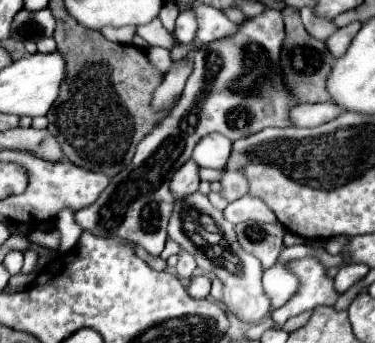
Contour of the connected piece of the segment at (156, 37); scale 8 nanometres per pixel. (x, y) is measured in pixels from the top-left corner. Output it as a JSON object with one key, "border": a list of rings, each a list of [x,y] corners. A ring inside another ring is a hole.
{"border":[[[153,19],[147,25],[141,25],[135,29],[135,35],[139,35],[141,39],[147,39],[149,45],[163,45],[167,49],[173,47],[173,37],[171,33],[161,25],[159,19]]]}

